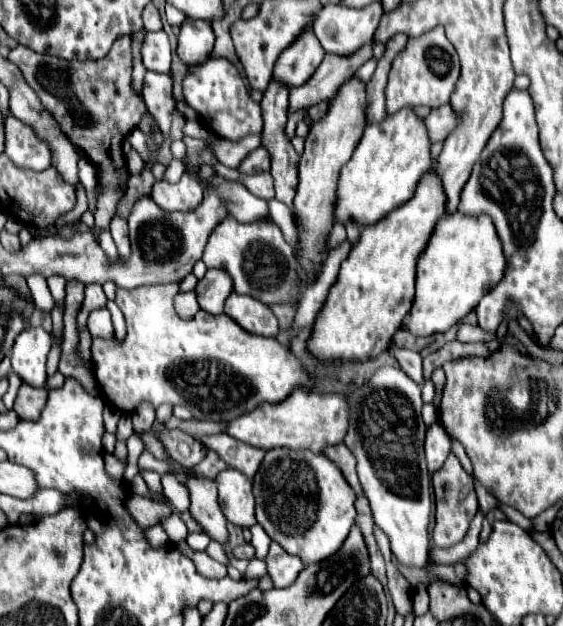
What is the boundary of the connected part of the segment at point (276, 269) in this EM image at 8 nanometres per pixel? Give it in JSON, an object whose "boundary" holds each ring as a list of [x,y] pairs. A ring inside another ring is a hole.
{"boundary":[[[231,216],[223,218],[207,240],[203,262],[207,268],[225,268],[233,278],[235,292],[249,294],[263,304],[295,304],[297,294],[301,292],[297,286],[301,268],[295,262],[293,248],[285,242],[283,232],[273,220],[241,224]]]}

